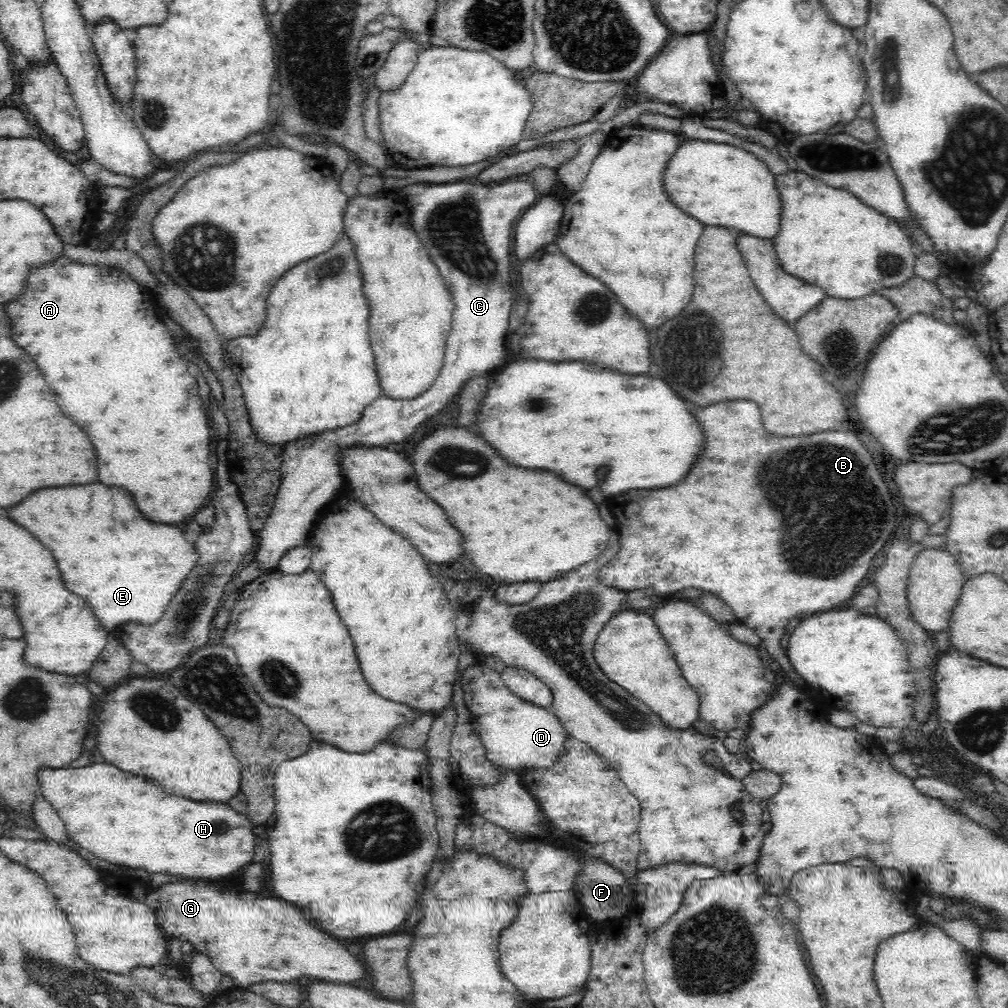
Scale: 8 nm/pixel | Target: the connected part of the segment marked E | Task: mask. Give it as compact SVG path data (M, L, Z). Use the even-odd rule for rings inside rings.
M100 482L88 486L66 486L66 488L48 488L28 496L22 504L8 510L8 518L32 532L44 546L52 550L58 560L64 584L78 596L86 596L96 618L100 618L107 632L114 632L126 622L156 624L170 600L176 596L176 590L182 586L184 578L190 574L192 566L198 562L194 546L184 538L176 526L152 524L148 522L128 490L120 486L104 486ZM46 506L52 508L52 516L46 520ZM116 518L126 518L126 526L108 526Z

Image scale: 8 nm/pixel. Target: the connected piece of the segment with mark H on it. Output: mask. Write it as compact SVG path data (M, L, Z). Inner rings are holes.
M89 764L78 768L44 768L37 774L42 797L46 799L64 821L65 829L74 843L92 852L96 858L112 864L144 868L150 874L172 874L216 880L232 874L248 864L254 856L252 824L247 816L220 802L192 802L186 798L170 796L146 778L124 774L112 764Z

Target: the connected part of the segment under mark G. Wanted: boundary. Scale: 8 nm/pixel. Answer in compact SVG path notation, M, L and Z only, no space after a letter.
M178 882L178 884L164 884L164 886L160 886L158 890L150 892L148 898L146 898L146 902L148 902L148 904L154 904L154 914L156 914L158 926L160 926L166 934L180 938L185 945L189 945L189 950L201 952L202 954L206 954L206 956L210 956L210 958L212 958L212 964L220 970L220 972L224 972L224 974L231 976L241 988L251 984L268 981L294 981L299 976L312 976L312 978L320 978L320 980L352 984L352 982L358 982L358 980L362 980L362 978L366 976L366 970L362 968L362 964L356 960L354 954L348 952L348 950L346 950L346 948L344 948L336 938L332 938L330 934L326 934L326 932L314 928L314 926L312 926L312 924L310 924L310 922L308 922L308 920L306 920L306 918L304 918L304 916L302 916L294 906L292 906L292 904L288 904L288 902L284 902L284 900L262 898L262 896L258 896L258 894L250 894L250 892L242 892L242 898L238 898L238 896L232 896L232 894L224 894L224 892L220 892L218 888L206 886L206 884L202 884L202 882Z

